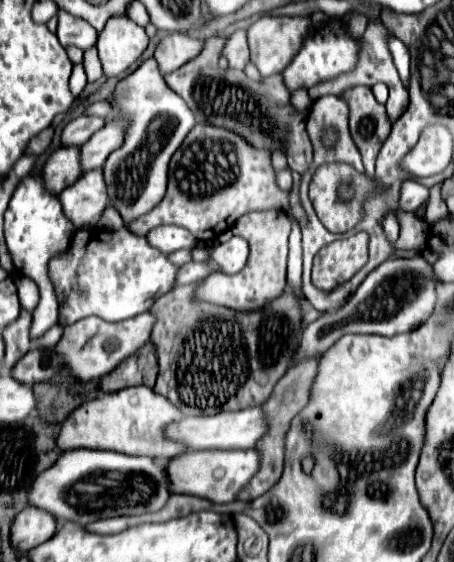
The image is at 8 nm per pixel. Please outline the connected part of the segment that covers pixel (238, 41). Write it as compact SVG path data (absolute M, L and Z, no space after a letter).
M236 30L230 38L228 38L228 44L222 52L228 62L230 62L230 68L238 68L238 70L244 70L244 66L248 64L248 42L246 42L246 30Z

